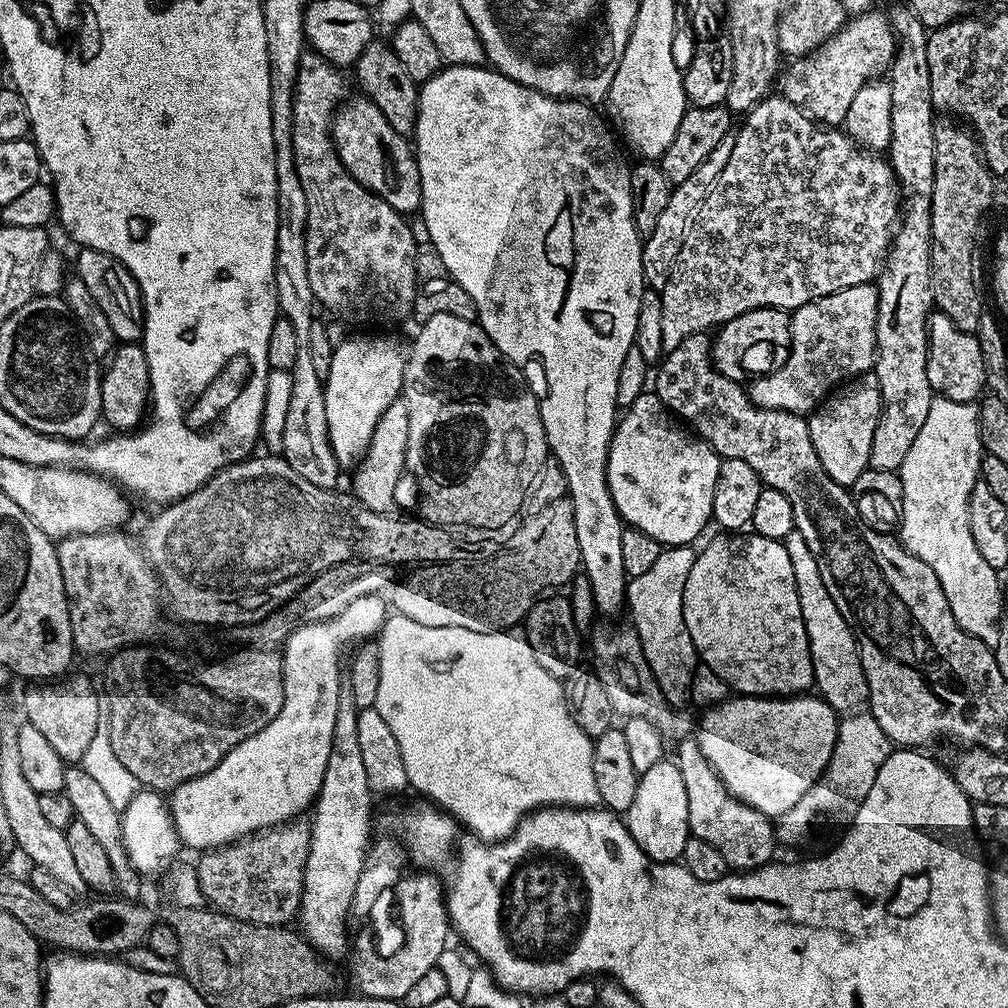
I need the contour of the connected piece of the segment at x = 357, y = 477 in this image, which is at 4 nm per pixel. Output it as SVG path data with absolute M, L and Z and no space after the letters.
M401 398L390 402L386 410L382 410L382 418L378 418L378 426L374 426L374 434L370 434L370 446L364 456L355 465L351 473L353 496L366 506L366 510L391 513L396 504L396 487L400 479L405 479L406 438L410 434L410 410L406 410L406 402Z

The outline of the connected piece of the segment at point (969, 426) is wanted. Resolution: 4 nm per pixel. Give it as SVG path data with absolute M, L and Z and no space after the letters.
M936 396L930 406L930 414L926 414L926 423L922 425L922 430L918 430L914 446L910 446L910 451L898 469L902 482L902 502L898 506L898 539L906 550L910 550L910 554L922 558L922 562L926 562L934 574L938 574L938 582L942 582L946 602L950 602L950 610L954 610L958 626L994 650L998 646L1004 596L1000 593L997 569L988 565L982 559L982 554L978 554L978 546L974 546L974 534L970 534L970 494L980 479L981 459L979 407L975 403L963 404Z

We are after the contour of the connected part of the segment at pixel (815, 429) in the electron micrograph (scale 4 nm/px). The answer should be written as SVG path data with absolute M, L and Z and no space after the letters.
M871 371L847 381L843 390L829 395L828 399L807 417L810 442L814 442L814 450L818 450L822 466L826 474L834 478L834 482L852 486L860 475L868 471L870 445L874 442L880 405L880 383L875 371Z

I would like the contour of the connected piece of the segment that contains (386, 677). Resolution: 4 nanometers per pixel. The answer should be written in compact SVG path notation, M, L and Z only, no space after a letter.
M399 614L389 615L384 627L378 633L380 648L380 673L378 674L378 694L375 707L382 719L390 725L394 738L398 738L398 750L402 750L402 762L406 766L406 778L411 791L421 792L425 801L445 811L461 825L469 828L475 839L485 842L505 840L520 825L529 812L549 806L570 808L595 808L600 804L598 786L594 786L594 743L593 737L584 733L574 722L568 709L568 699L564 696L564 684L554 674L548 673L534 658L534 650L527 636L516 630L502 632L475 632L458 626L422 626L414 618Z

